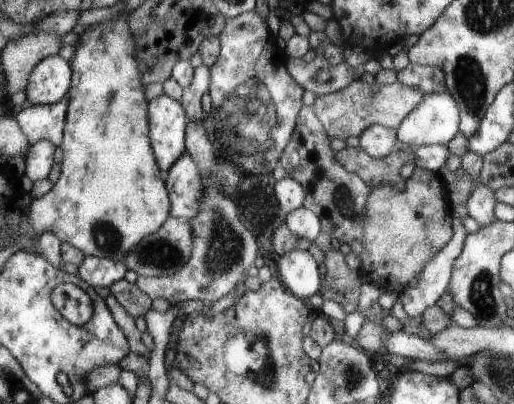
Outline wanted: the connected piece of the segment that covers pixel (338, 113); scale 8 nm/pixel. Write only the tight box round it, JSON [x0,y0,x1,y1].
[312,79,425,141]

